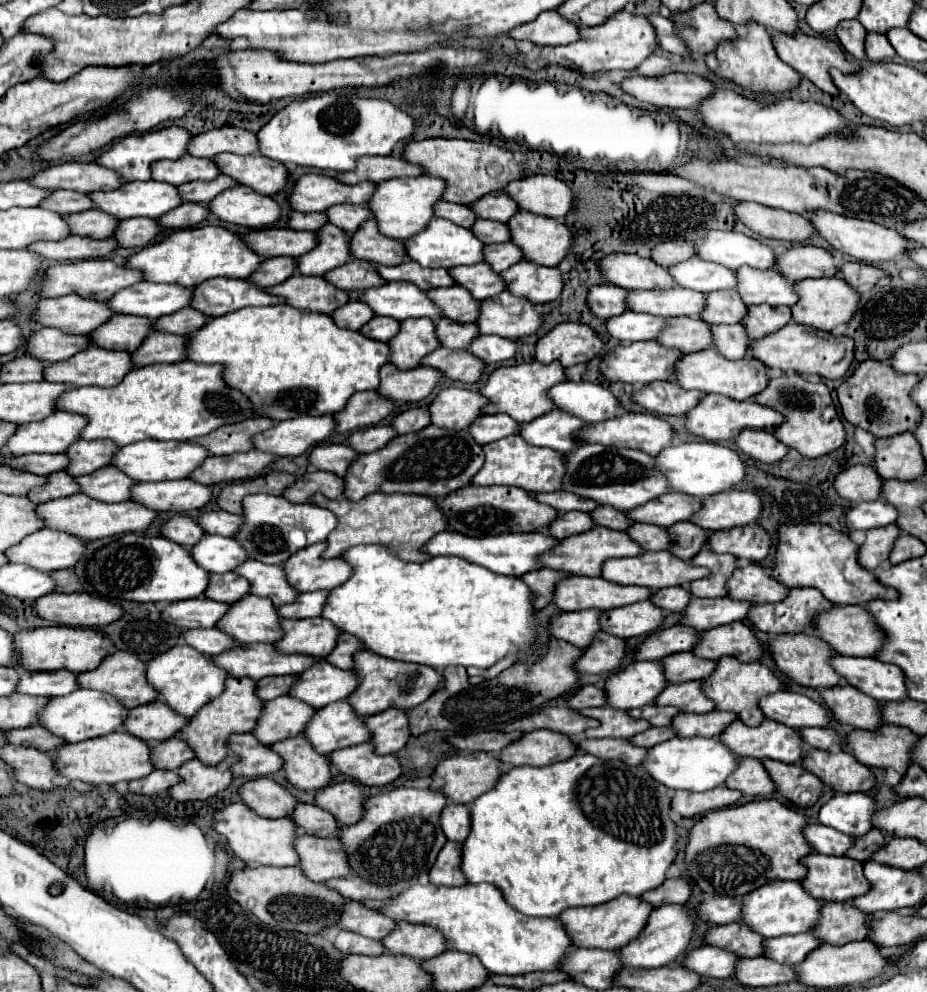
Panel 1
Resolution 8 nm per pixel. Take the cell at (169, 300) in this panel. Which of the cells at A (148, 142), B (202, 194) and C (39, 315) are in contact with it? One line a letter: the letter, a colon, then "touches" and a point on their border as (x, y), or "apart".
A: apart
B: apart
C: touches (108, 308)

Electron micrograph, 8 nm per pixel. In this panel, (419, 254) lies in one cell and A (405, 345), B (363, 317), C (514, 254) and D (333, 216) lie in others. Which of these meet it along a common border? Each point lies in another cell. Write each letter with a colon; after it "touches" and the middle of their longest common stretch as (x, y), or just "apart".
A: apart
B: apart
C: touches (482, 252)
D: apart

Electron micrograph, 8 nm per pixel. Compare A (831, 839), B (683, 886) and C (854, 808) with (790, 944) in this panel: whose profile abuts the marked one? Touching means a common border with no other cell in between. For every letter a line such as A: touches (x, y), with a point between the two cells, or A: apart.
A: apart
B: apart
C: apart

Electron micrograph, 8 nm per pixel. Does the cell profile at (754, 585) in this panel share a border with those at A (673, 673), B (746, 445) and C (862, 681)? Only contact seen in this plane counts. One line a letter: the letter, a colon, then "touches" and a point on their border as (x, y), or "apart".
A: apart
B: apart
C: apart

